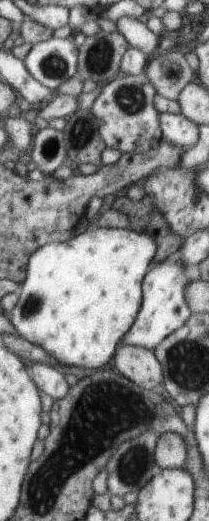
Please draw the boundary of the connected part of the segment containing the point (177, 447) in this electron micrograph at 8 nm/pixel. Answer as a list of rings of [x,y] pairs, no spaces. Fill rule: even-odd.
[[[163,433],[154,452],[160,469],[183,469],[187,458],[186,444],[178,433]]]

